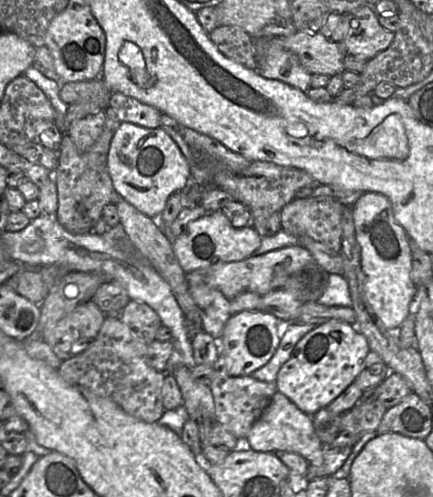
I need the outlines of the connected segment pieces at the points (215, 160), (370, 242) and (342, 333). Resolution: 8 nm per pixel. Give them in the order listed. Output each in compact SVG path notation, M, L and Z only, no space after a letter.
M161 114L159 127L174 140L186 158L191 179L212 182L217 189L228 192L237 202L243 204L252 214L253 228L261 238L266 236L266 223L271 215L279 213L286 204L295 199L300 189L315 188L317 185L314 178L303 170L246 159L217 140L180 124L166 114Z
M364 192L351 209L361 250L361 266L366 276L366 300L386 330L398 329L408 316L410 304L417 292L411 279L409 237L396 221L390 200L383 194Z
M343 321L320 324L297 342L290 358L279 369L275 381L277 391L312 416L355 381L369 351L366 337L355 325Z

